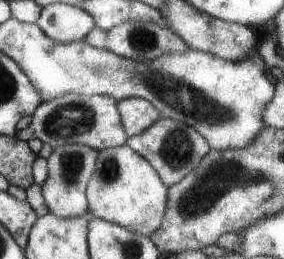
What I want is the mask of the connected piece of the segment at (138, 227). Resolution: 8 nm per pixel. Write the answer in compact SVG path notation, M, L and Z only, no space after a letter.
M128 145L108 147L98 153L95 174L87 186L87 199L90 203L88 215L103 218L150 237L163 224L167 202L170 200L170 189L160 177L159 171L146 157L136 153Z

